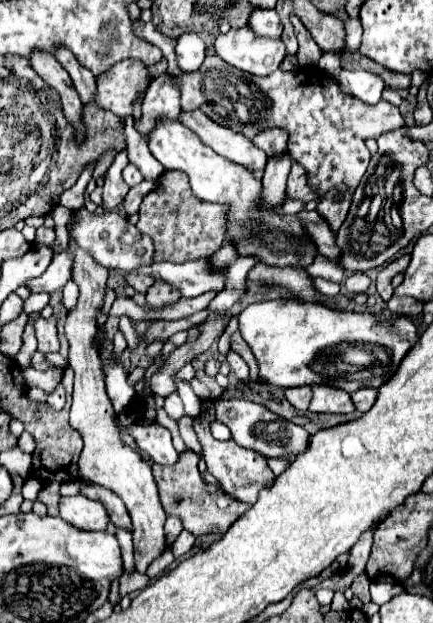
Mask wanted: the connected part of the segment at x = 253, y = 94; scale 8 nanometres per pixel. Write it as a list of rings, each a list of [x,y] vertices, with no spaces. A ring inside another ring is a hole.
[[[141,20],[133,22],[133,28],[141,38],[147,38],[151,44],[161,48],[169,64],[167,72],[179,84],[183,112],[201,110],[217,124],[243,132],[249,138],[265,128],[285,128],[289,132],[289,154],[309,172],[309,184],[319,196],[325,196],[333,184],[341,182],[355,190],[371,158],[365,140],[405,126],[397,106],[385,100],[377,106],[369,106],[353,96],[347,96],[337,88],[337,82],[321,70],[279,70],[261,78],[225,64],[219,56],[209,56],[197,72],[181,72],[175,58],[175,39],[167,38],[153,24]]]

